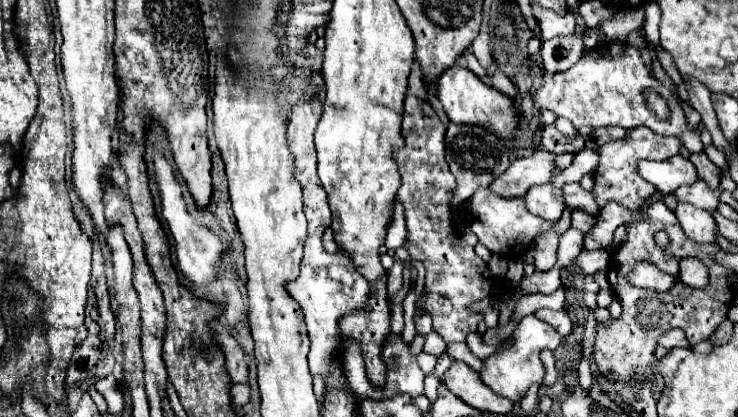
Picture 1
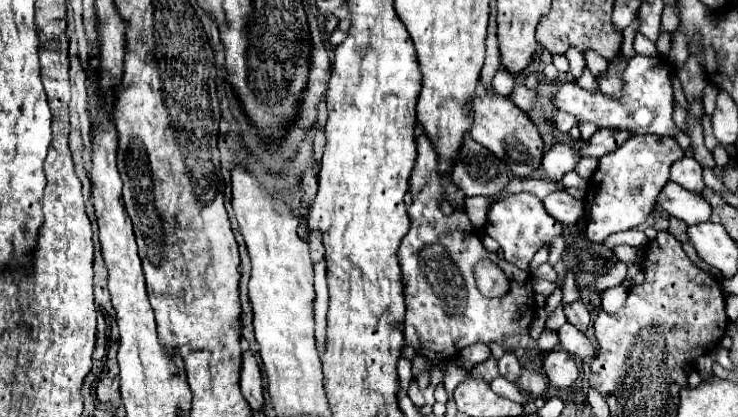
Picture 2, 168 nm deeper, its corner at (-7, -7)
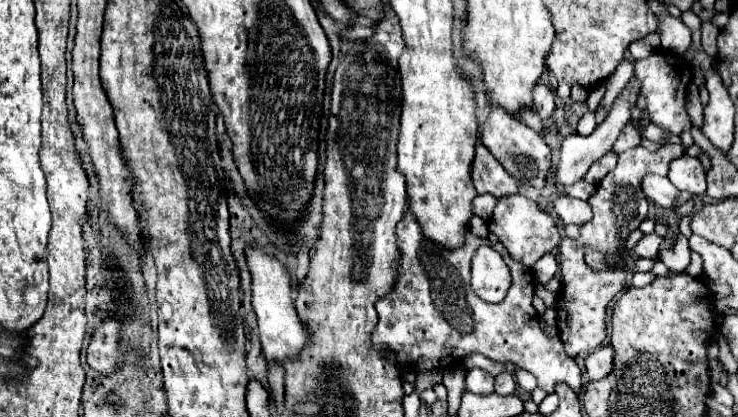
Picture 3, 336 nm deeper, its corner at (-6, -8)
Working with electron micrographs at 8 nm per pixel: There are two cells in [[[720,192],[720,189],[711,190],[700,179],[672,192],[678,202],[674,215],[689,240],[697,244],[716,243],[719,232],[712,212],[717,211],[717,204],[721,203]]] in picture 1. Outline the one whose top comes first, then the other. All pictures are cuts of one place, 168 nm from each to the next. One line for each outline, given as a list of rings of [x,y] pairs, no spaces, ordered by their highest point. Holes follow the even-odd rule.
[[[698,179],[692,185],[680,186],[672,192],[678,203],[687,203],[696,208],[710,212],[717,211],[717,204],[721,203],[719,196],[721,190],[711,190],[702,180]]]
[[[678,203],[674,212],[687,238],[697,244],[716,243],[719,234],[712,212],[687,203]]]

